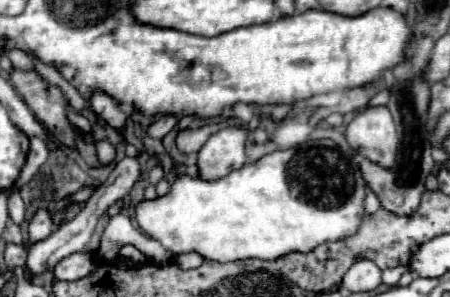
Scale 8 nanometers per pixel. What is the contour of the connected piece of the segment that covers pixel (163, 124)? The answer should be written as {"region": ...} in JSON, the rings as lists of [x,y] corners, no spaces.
{"region":[[[166,114],[166,116],[160,116],[160,118],[156,118],[152,124],[150,124],[150,128],[148,128],[148,134],[152,136],[152,138],[158,138],[158,140],[162,140],[168,132],[172,132],[174,130],[174,126],[176,126],[176,116],[172,116],[172,114]]]}

